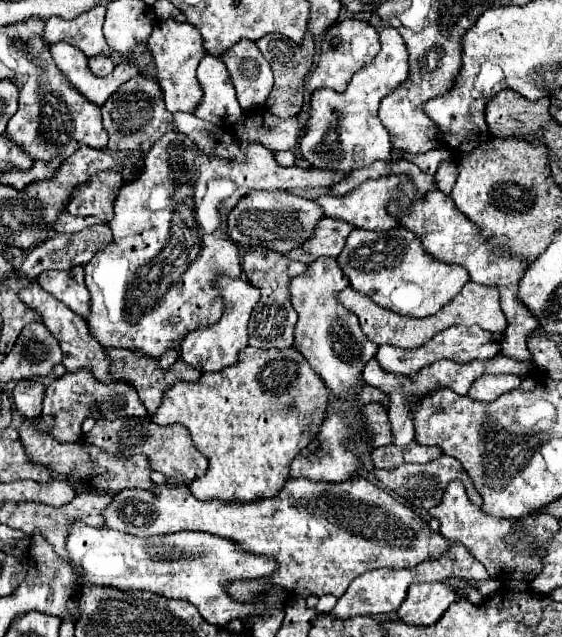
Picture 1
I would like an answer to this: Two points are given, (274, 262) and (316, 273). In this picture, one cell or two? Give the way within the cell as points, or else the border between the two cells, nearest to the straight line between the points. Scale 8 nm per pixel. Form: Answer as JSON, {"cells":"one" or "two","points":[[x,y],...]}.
{"cells":"two","points":[[293,346],[294,327],[298,320],[298,314],[292,307],[288,285],[290,279],[306,272],[307,264]]}

